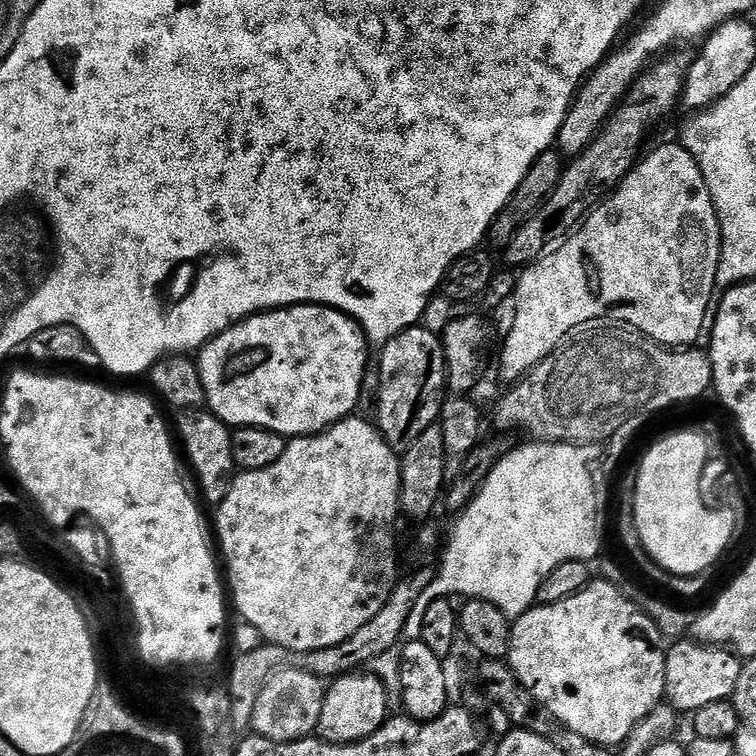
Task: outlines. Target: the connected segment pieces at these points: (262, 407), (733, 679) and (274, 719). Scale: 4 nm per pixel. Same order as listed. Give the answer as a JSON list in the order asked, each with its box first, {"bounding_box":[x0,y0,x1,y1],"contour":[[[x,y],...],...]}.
[{"bounding_box":[198,304,367,438],"contour":[[[296,304],[292,308],[281,308],[263,314],[257,314],[233,324],[222,334],[218,334],[210,343],[205,344],[198,352],[198,363],[202,374],[202,386],[204,387],[204,398],[207,407],[218,419],[233,429],[237,428],[265,428],[274,434],[285,438],[298,436],[316,436],[337,424],[339,420],[345,420],[347,416],[353,415],[358,402],[358,392],[362,387],[363,375],[366,373],[367,342],[360,325],[350,316],[337,312],[334,308],[324,308],[320,304]]]},{"bounding_box":[664,638,744,714],"contour":[[[683,638],[677,639],[667,649],[667,654],[664,694],[667,703],[671,704],[677,713],[695,714],[702,710],[702,706],[710,706],[710,702],[722,702],[735,697],[738,680],[744,670],[741,657],[735,652]]]},{"bounding_box":[250,670,325,744],"contour":[[[302,670],[279,672],[268,681],[262,694],[258,694],[250,721],[251,731],[283,744],[309,739],[319,729],[325,691],[325,681],[319,680],[314,674],[306,674]]]}]

